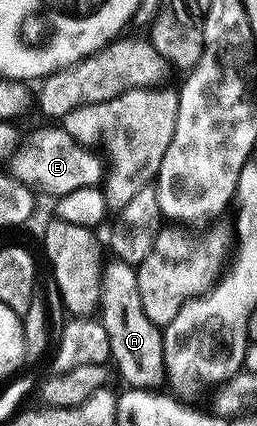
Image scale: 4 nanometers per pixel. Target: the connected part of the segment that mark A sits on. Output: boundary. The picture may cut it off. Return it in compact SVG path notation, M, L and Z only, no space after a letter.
M114 261L111 264L111 267L109 264L105 268L102 276L100 304L100 318L110 342L110 359L117 376L119 373L126 385L139 391L158 391L166 383L163 328L148 321L148 313L144 313L137 270L129 263Z

